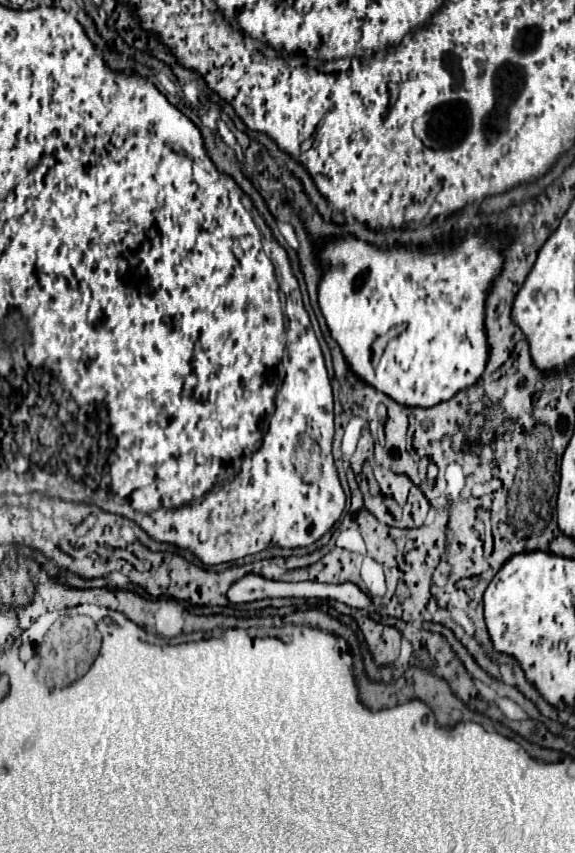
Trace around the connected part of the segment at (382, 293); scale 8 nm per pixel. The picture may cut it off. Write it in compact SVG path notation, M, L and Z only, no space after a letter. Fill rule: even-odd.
M481 225L475 231L445 235L431 245L395 243L393 247L379 247L375 243L361 241L355 235L329 237L321 245L315 245L315 257L323 267L319 305L333 339L345 353L349 371L405 407L435 407L475 385L483 375L491 353L485 331L485 303L503 271L503 251L507 251L511 239L513 231L507 227L491 231ZM393 327L399 327L399 335L387 343L377 369L373 369L369 359L371 343L387 335Z

